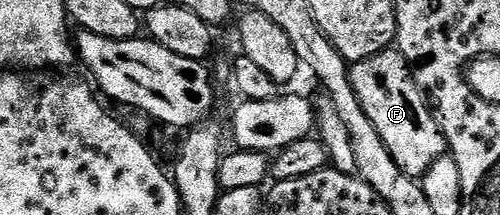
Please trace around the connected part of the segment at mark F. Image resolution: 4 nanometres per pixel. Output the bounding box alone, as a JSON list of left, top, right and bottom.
[350,50,448,178]

